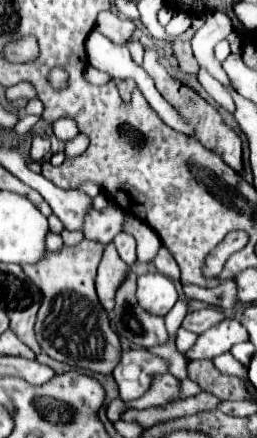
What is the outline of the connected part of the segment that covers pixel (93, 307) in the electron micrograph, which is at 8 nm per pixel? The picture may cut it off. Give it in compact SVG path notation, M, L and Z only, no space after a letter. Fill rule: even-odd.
M83 239L77 247L63 247L59 253L49 253L37 265L23 265L23 271L43 293L35 323L37 343L43 353L77 369L111 375L121 359L121 343L95 293L95 271L103 249L105 245Z

